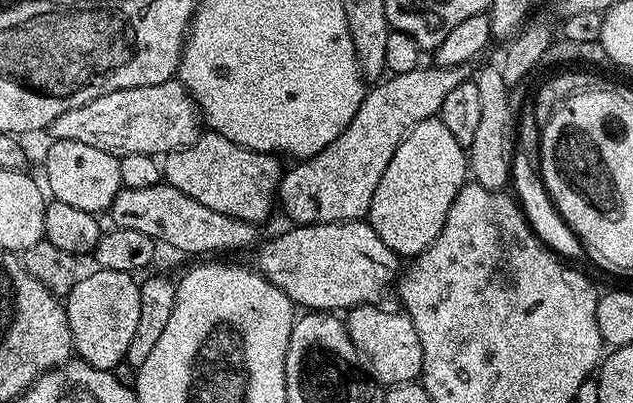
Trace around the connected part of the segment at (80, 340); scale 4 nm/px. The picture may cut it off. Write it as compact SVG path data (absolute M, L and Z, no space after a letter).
M93 269L93 274L81 277L74 288L66 295L68 323L72 333L72 349L75 357L81 362L90 364L99 370L112 370L119 362L128 357L130 339L138 325L138 304L140 303L140 282L126 272Z

